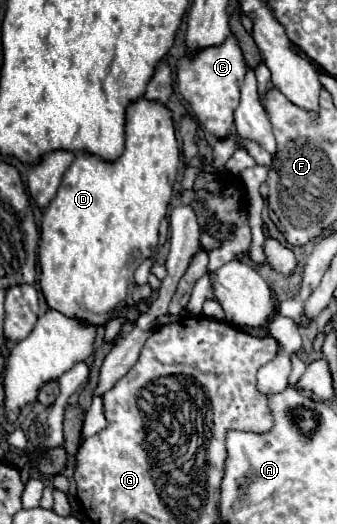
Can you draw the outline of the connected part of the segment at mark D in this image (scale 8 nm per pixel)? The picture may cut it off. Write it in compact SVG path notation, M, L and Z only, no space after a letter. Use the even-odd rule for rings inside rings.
M140 97L136 101L132 101L126 107L126 147L124 153L116 159L116 161L104 161L102 157L88 153L88 151L78 151L76 159L72 161L72 165L66 169L62 183L56 191L56 197L52 199L52 203L44 209L44 217L42 217L42 233L40 233L40 247L38 247L38 257L40 257L40 287L42 293L46 297L46 303L50 309L56 309L68 317L80 317L86 319L90 323L98 323L104 325L108 323L108 319L116 313L118 303L132 303L132 291L134 291L134 271L136 267L148 259L154 251L154 247L158 245L158 227L160 221L166 217L166 209L172 197L172 185L176 181L176 173L178 173L178 163L180 163L180 145L176 141L176 133L174 133L174 123L172 123L172 111L164 105L164 103L148 103L148 99Z

